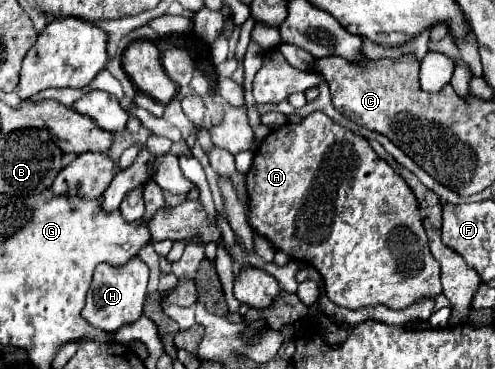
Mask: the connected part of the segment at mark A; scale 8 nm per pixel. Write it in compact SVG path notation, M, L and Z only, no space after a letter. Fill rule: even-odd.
M312 112L310 116L304 118L302 124L284 124L274 128L258 146L258 150L254 152L254 162L252 168L246 174L246 190L248 190L248 206L250 206L250 220L248 224L264 238L268 238L276 250L288 254L292 260L310 264L322 274L322 280L326 282L326 296L336 304L336 306L344 306L344 308L362 308L362 306L376 306L376 304L384 304L390 306L394 310L400 310L402 306L410 306L410 302L416 302L418 298L422 298L422 294L434 294L438 296L442 292L440 286L440 266L438 262L434 262L430 248L428 248L428 238L422 226L422 218L418 212L418 204L416 204L416 196L412 194L412 190L408 188L408 184L404 182L404 178L382 158L378 158L378 154L370 148L368 140L362 138L356 132L346 130L344 126L332 122L326 114L322 112Z

